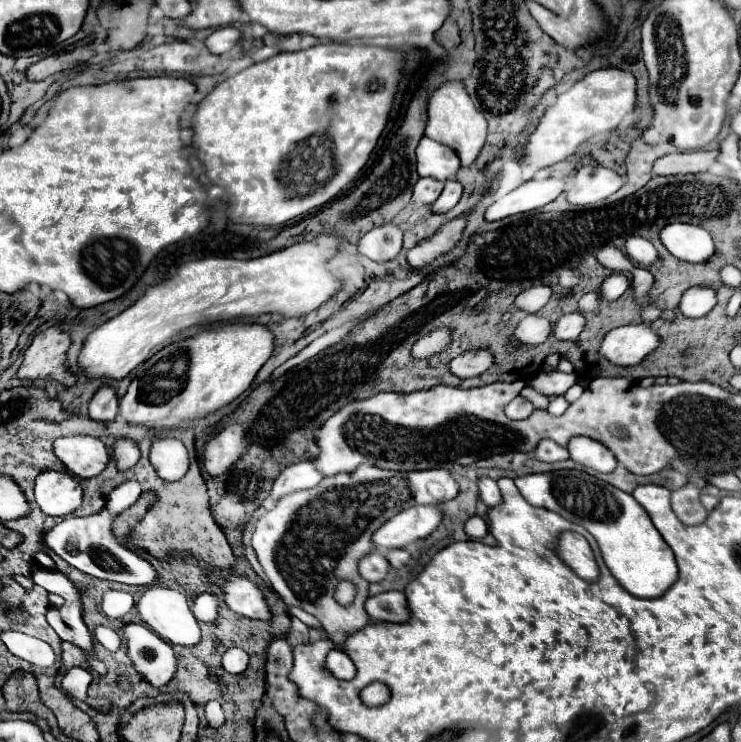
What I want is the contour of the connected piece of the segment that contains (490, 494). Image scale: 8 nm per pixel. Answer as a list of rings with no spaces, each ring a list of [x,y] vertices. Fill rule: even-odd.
[[[481,476],[477,480],[477,488],[479,488],[479,496],[481,500],[491,508],[491,506],[497,506],[501,502],[501,494],[499,494],[499,488],[497,488],[497,482],[491,480],[489,476]]]

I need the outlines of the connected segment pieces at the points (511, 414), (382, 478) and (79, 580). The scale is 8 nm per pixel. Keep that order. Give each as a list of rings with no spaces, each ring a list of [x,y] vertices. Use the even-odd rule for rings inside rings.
[[[517,396],[517,398],[513,398],[513,400],[509,402],[509,406],[507,406],[507,418],[511,418],[511,420],[523,420],[523,418],[529,418],[533,410],[535,410],[535,408],[533,408],[531,402],[527,402],[525,398]]]
[[[363,464],[351,474],[335,474],[323,478],[315,488],[279,498],[277,506],[257,520],[251,546],[273,590],[281,596],[287,608],[297,606],[313,614],[323,624],[327,636],[335,644],[343,644],[349,634],[369,624],[369,616],[363,608],[369,582],[359,576],[357,562],[371,554],[373,532],[393,518],[399,508],[405,510],[417,504],[435,506],[455,498],[457,492],[459,486],[449,470],[443,468],[393,472]],[[393,494],[411,494],[411,502],[395,502]],[[343,580],[353,582],[357,588],[349,606],[341,606],[335,600],[335,588]]]
[[[49,550],[49,556],[55,560],[55,566],[59,572],[63,572],[65,576],[75,578],[77,588],[81,590],[81,600],[83,600],[83,610],[89,612],[89,618],[93,616],[101,616],[101,622],[109,622],[105,618],[105,614],[101,612],[101,598],[103,594],[113,588],[113,590],[127,590],[131,592],[135,588],[135,592],[131,592],[135,598],[139,598],[139,592],[143,590],[143,586],[125,586],[125,584],[117,584],[117,582],[109,582],[109,580],[99,580],[99,578],[91,578],[87,574],[83,574],[81,570],[75,570],[73,566],[69,566],[67,562],[63,562],[63,558],[59,558],[53,550]]]

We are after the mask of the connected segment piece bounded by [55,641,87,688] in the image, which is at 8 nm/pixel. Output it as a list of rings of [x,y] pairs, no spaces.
[[[62,642],[62,666],[61,670],[59,670],[59,674],[55,677],[56,687],[59,688],[59,684],[61,684],[61,676],[69,670],[69,668],[73,668],[73,666],[81,666],[81,668],[87,668],[87,664],[83,662],[85,660],[85,656],[81,654],[81,650],[79,648],[75,648],[73,644],[69,644],[69,642]]]

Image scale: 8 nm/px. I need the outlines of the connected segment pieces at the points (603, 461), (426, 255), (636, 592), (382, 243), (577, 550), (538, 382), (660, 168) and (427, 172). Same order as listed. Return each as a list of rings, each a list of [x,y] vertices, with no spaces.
[[[575,436],[567,444],[567,450],[571,460],[597,472],[613,472],[617,468],[617,458],[611,454],[611,450],[593,438]]]
[[[463,212],[463,214],[447,220],[445,224],[441,224],[441,228],[435,234],[421,240],[417,246],[413,246],[407,252],[409,268],[415,270],[415,272],[423,270],[425,266],[433,264],[443,254],[451,252],[457,246],[457,242],[461,240],[465,224],[467,224],[467,212]]]
[[[583,470],[527,474],[515,478],[515,486],[529,504],[557,512],[563,518],[587,528],[595,536],[611,574],[633,596],[659,598],[679,578],[675,554],[671,554],[671,548],[665,544],[663,536],[655,530],[653,522],[631,494]]]
[[[383,224],[367,232],[359,242],[359,252],[375,262],[393,260],[403,246],[403,230],[393,224]]]
[[[563,532],[559,538],[559,552],[563,560],[573,566],[573,570],[583,578],[583,580],[595,580],[599,578],[599,566],[595,562],[593,550],[589,542],[575,532]]]
[[[539,372],[533,380],[529,380],[529,386],[535,388],[537,392],[545,394],[545,396],[557,396],[557,394],[565,394],[575,382],[577,382],[577,374],[563,374],[563,372]]]
[[[697,150],[697,152],[671,152],[661,156],[653,164],[653,176],[679,176],[679,174],[697,174],[709,170],[715,162],[717,152]]]
[[[427,136],[417,146],[417,172],[419,176],[431,176],[435,180],[451,180],[461,168],[459,156],[449,146],[435,142]]]

